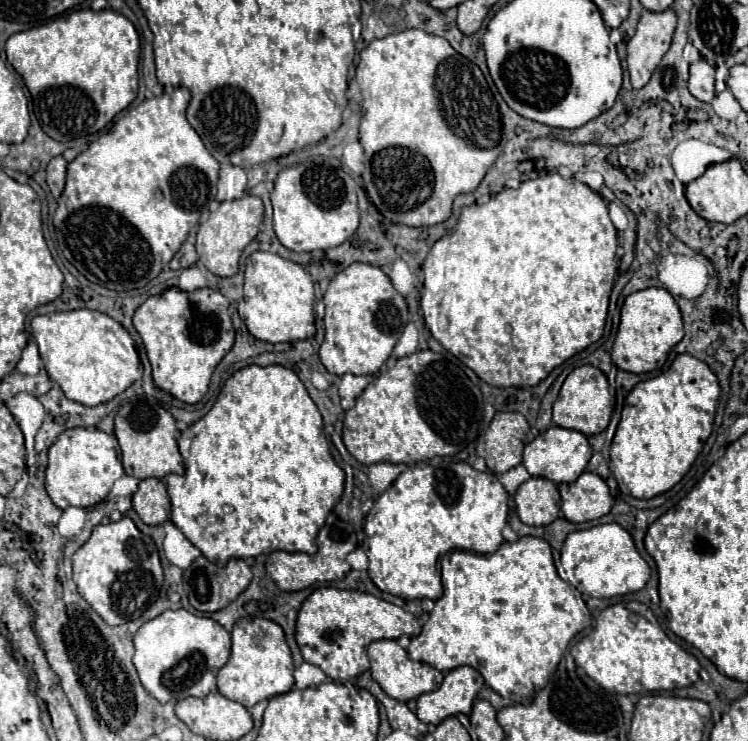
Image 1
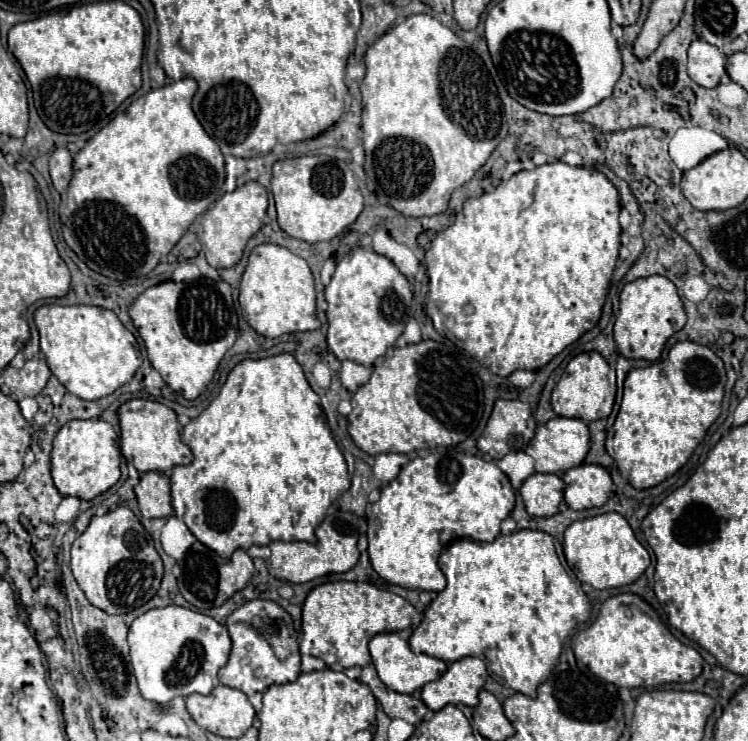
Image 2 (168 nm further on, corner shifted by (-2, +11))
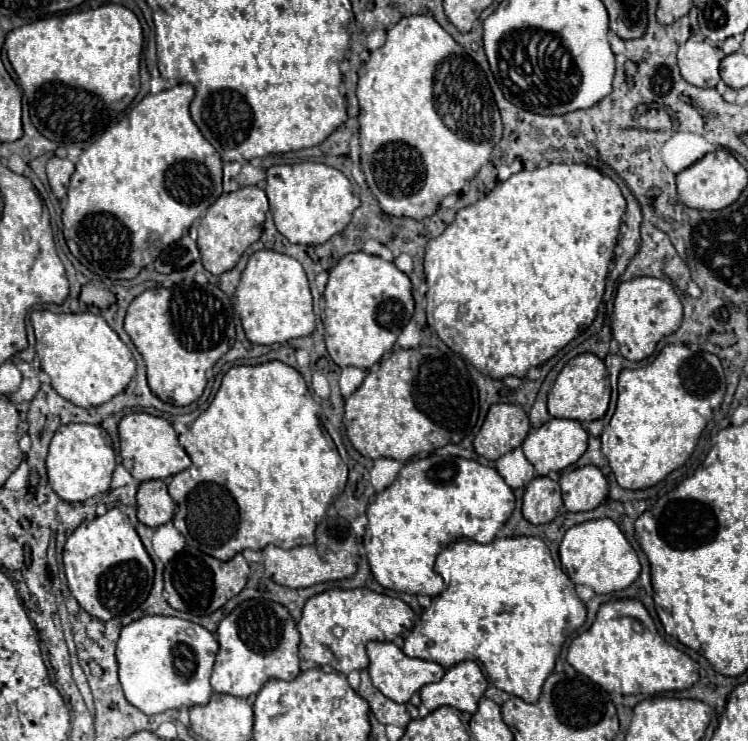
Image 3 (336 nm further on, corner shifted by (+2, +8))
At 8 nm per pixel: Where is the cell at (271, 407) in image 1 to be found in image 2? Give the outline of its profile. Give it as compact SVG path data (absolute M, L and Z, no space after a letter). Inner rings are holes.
M277 354L277 356L269 356L269 358L261 358L261 360L243 360L239 362L227 376L227 382L223 384L221 392L217 394L217 398L197 416L193 418L181 432L181 440L191 448L193 452L193 462L187 466L177 466L171 470L170 490L171 498L173 498L173 512L179 520L183 520L187 524L187 528L193 532L193 536L203 542L207 548L211 548L213 552L217 552L219 556L231 556L237 548L251 548L255 544L271 544L275 540L281 542L295 542L295 540L303 540L309 544L315 544L315 528L323 522L327 508L331 506L331 502L345 492L351 486L349 474L347 474L347 462L343 458L343 454L339 452L337 442L333 440L333 434L329 430L327 418L321 410L319 404L319 396L313 392L313 388L309 386L309 382L305 380L303 368L297 364L297 360L291 354Z

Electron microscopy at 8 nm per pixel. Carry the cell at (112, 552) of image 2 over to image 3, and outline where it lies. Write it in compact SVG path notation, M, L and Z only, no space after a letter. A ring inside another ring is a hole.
M109 509L103 517L81 523L73 531L63 549L63 567L71 595L89 615L101 621L135 611L153 585L153 561L129 517L119 509Z

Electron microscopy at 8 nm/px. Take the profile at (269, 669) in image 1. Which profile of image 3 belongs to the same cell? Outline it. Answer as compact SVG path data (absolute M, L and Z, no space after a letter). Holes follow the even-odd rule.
M251 599L239 603L217 627L219 653L215 657L211 687L215 693L227 693L233 697L249 697L269 679L293 681L299 669L299 631L287 607L267 601Z

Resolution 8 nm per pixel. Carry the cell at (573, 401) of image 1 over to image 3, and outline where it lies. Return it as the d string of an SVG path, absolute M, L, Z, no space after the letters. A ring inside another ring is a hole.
M583 353L573 357L557 375L553 389L549 391L549 415L551 417L561 417L561 419L575 419L575 421L595 421L601 419L607 411L609 405L609 373L605 369L605 363L593 355L593 353Z

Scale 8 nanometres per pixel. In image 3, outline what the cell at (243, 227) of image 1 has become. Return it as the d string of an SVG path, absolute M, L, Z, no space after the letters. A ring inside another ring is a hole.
M243 187L233 193L221 195L205 213L198 227L197 245L201 251L203 267L213 273L221 275L235 267L241 259L243 251L261 237L263 221L269 210L269 202L265 191L259 187Z

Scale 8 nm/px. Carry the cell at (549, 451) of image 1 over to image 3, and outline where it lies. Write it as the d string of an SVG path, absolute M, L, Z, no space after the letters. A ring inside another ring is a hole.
M549 419L547 423L543 423L539 429L531 431L521 449L525 453L525 457L533 463L535 473L537 475L547 475L549 471L561 471L565 467L569 467L571 463L575 463L587 449L587 431L581 427L579 421L571 421L571 419Z

